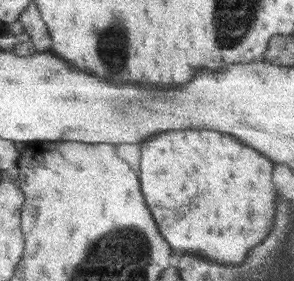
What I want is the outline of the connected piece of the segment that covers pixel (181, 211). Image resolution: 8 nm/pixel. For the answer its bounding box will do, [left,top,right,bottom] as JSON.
[140,129,277,265]

